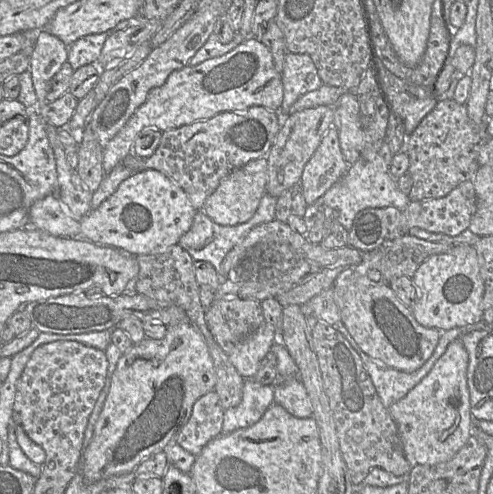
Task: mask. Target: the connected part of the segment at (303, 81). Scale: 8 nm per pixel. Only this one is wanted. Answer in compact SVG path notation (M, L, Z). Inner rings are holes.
M288 53L284 59L281 75L283 101L277 112L281 118L303 95L317 90L323 84L312 58L307 54Z

